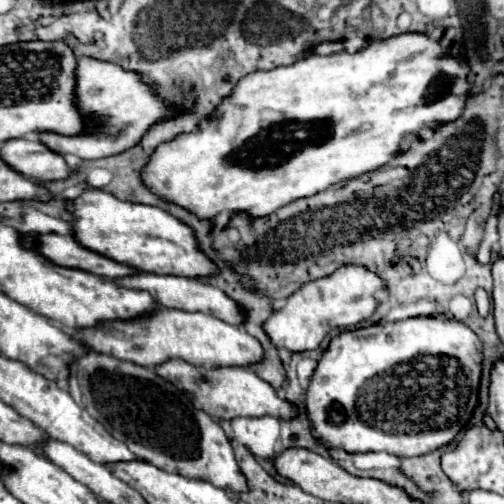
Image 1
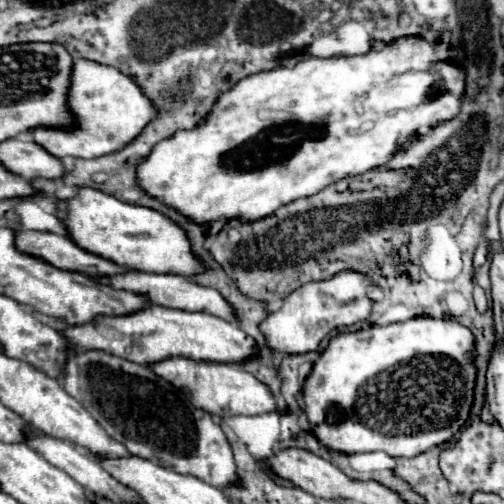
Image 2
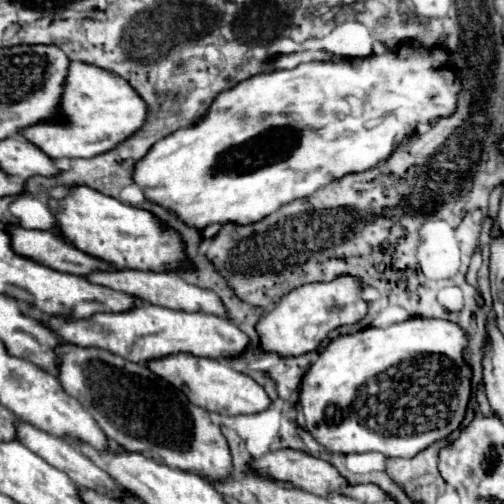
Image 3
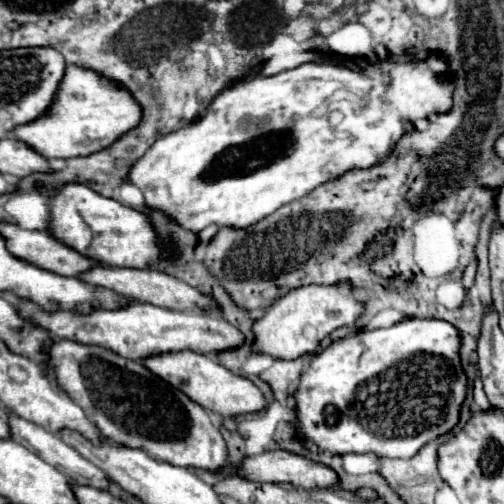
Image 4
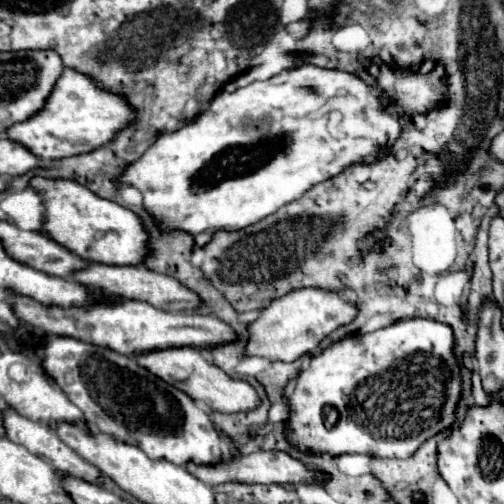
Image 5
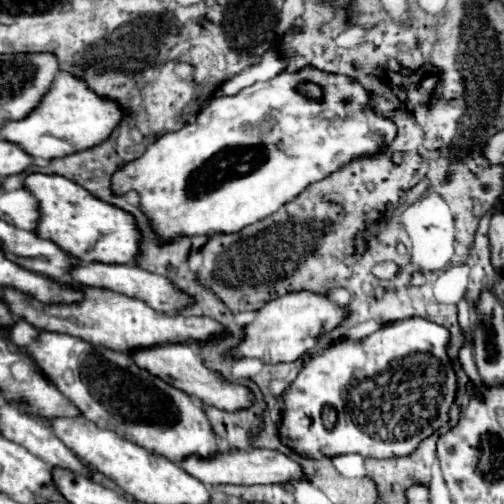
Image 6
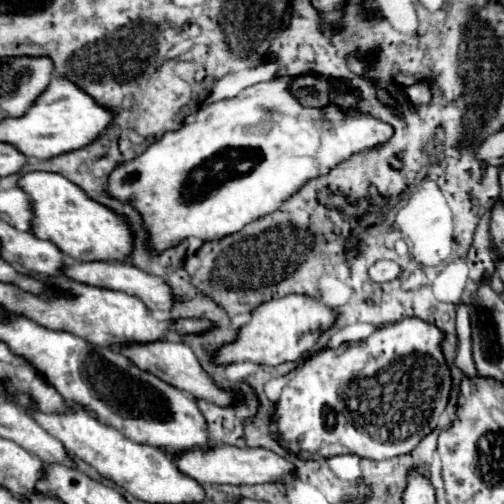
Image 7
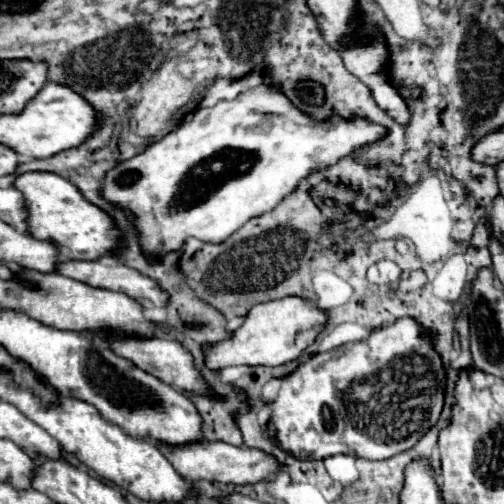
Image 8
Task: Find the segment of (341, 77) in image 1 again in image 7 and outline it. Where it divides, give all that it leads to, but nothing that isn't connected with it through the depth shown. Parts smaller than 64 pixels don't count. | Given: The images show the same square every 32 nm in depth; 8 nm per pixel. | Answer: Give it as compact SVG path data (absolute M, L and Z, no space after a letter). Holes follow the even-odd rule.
M276 78L276 80L270 80L270 82L260 82L252 88L246 88L242 90L236 98L230 98L230 100L220 100L216 104L210 104L210 106L202 106L192 120L184 122L184 126L180 130L174 130L174 132L168 132L164 134L158 142L150 144L146 148L144 154L136 156L136 160L128 160L128 164L118 164L110 176L108 176L108 196L112 196L114 200L122 200L122 202L128 202L134 206L134 210L142 216L142 226L144 230L148 232L148 248L154 249L158 252L162 252L168 248L177 246L182 240L190 238L190 236L196 236L200 240L222 240L224 236L230 236L234 232L238 232L240 228L244 228L248 222L256 220L256 218L262 218L270 212L274 212L286 198L290 198L292 194L296 194L304 182L308 182L310 178L316 178L316 176L322 176L326 174L328 170L332 170L336 164L340 164L342 160L346 160L348 156L356 154L356 152L362 152L366 148L372 148L376 144L382 144L386 142L390 136L392 136L392 128L380 120L374 120L372 116L368 114L360 114L360 112L340 112L334 104L326 110L316 110L316 108L306 108L302 106L296 98L290 96L288 92L288 82L290 78ZM270 104L278 104L278 106L284 106L286 114L282 112L270 112Z

